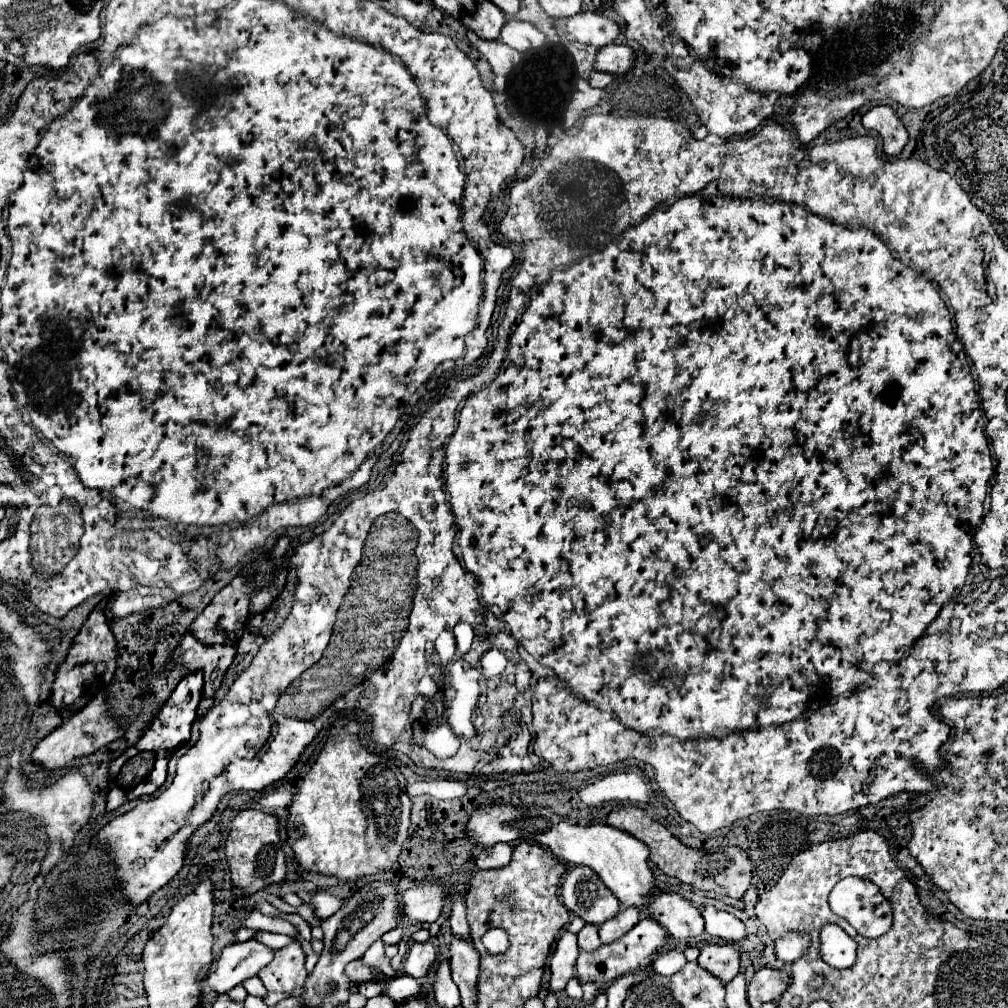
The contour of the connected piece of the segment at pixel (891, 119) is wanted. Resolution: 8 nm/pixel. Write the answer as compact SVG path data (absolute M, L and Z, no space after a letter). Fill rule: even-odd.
M876 106L862 118L864 128L876 130L882 136L882 150L888 156L898 156L908 142L908 132L890 106Z

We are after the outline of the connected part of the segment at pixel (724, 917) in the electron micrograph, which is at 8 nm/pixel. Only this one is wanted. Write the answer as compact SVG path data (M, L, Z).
M704 906L702 916L706 920L706 932L710 936L718 936L724 942L746 940L746 926L742 924L742 920L734 918L732 914L716 910L714 906Z

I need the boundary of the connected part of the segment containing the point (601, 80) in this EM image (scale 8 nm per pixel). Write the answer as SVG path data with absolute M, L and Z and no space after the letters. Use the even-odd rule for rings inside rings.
M592 72L588 78L590 86L594 86L594 88L606 88L612 80L614 80L614 76L606 74L606 72Z

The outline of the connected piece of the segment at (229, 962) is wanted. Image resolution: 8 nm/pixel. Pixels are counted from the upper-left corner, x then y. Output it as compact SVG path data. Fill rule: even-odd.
M258 940L234 942L222 950L214 972L208 974L206 982L218 994L224 994L232 990L236 984L256 976L260 968L272 962L272 956L274 956L274 950L264 946Z

